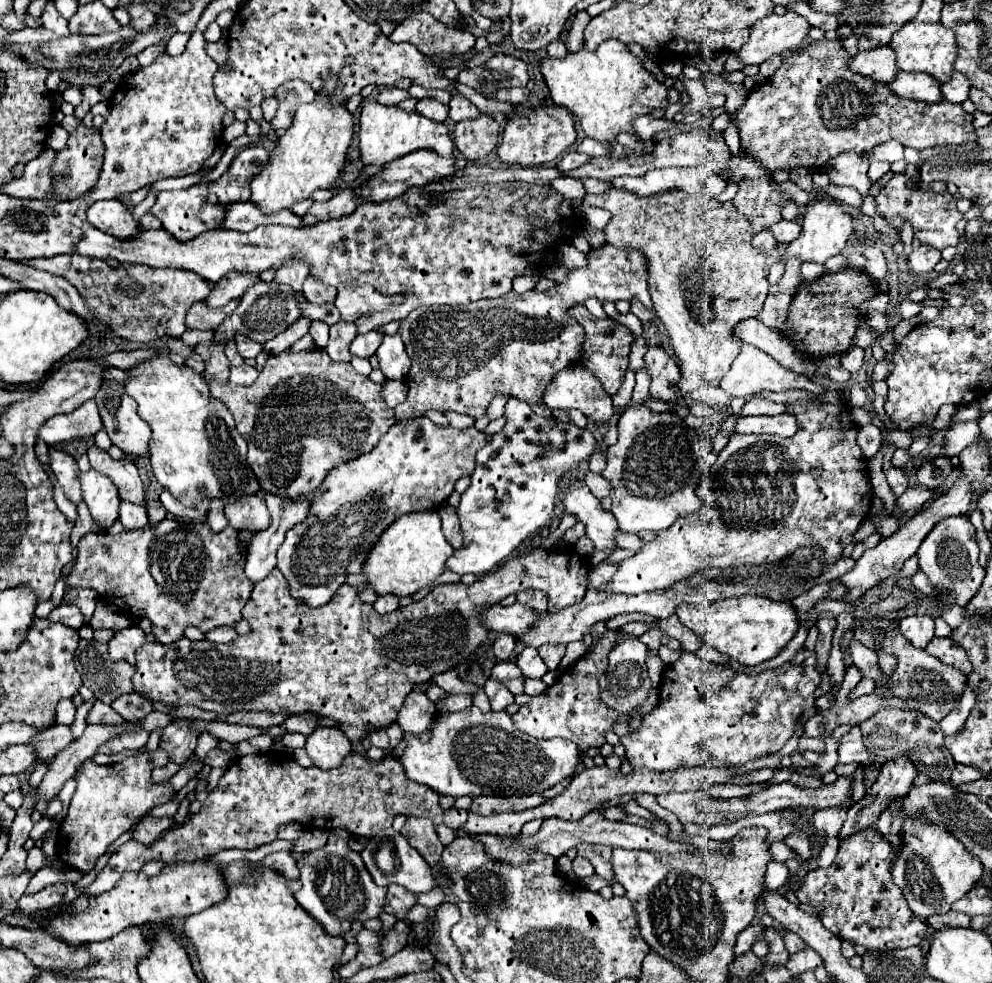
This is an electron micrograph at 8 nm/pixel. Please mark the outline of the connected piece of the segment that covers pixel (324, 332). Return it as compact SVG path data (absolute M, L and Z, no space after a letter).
M313 320L309 329L309 333L315 341L315 346L325 348L329 339L329 326L320 321Z

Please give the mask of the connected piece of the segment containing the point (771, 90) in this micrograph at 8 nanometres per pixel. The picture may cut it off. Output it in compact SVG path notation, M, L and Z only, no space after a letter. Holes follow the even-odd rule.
M824 39L818 43L810 43L804 47L804 51L796 51L792 55L784 57L782 67L766 79L766 83L754 91L748 93L746 103L738 109L734 115L736 127L740 131L742 149L748 149L754 157L758 157L766 169L822 169L828 165L830 159L838 157L840 153L870 153L876 145L882 145L890 139L914 147L918 151L930 149L930 147L958 147L964 143L974 141L974 125L972 115L966 113L960 105L954 103L920 103L910 99L900 99L898 95L892 95L884 83L876 83L868 77L854 75L848 71L848 59L850 55L842 47L842 39ZM852 81L856 83L860 91L866 91L860 101L852 101Z

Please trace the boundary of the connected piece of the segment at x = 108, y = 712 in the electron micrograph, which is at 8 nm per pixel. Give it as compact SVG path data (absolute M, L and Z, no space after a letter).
M96 701L96 703L92 705L92 709L90 709L90 713L88 713L86 719L88 719L88 723L92 723L92 725L98 725L98 723L112 725L112 723L120 723L120 721L122 721L120 715L118 715L110 705L100 703L100 701Z

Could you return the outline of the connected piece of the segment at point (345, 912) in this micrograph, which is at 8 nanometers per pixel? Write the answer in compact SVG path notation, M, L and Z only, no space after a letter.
M332 831L328 843L322 849L306 851L298 859L298 871L302 887L294 893L300 907L312 915L328 935L340 935L350 931L352 923L378 917L382 913L386 887L378 887L368 875L368 869L362 863L360 853L348 847L348 831Z

